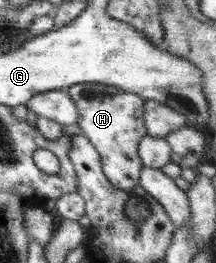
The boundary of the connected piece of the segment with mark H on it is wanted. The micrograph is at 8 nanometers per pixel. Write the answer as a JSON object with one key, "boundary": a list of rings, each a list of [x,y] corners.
{"boundary":[[[98,82],[72,85],[66,92],[78,109],[78,127],[96,148],[106,179],[114,189],[130,191],[139,185],[143,165],[138,155],[139,143],[147,135],[144,119],[146,101],[136,93]]]}

